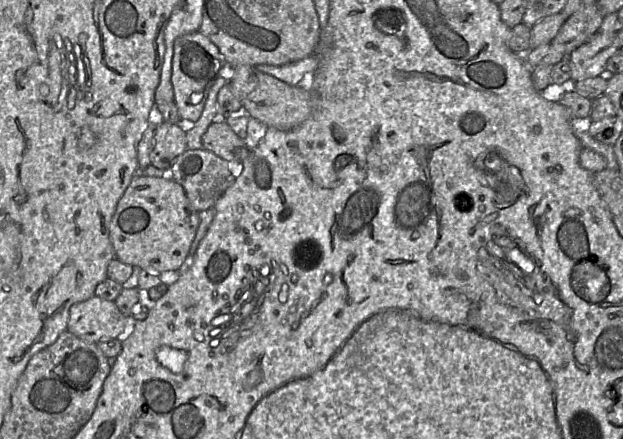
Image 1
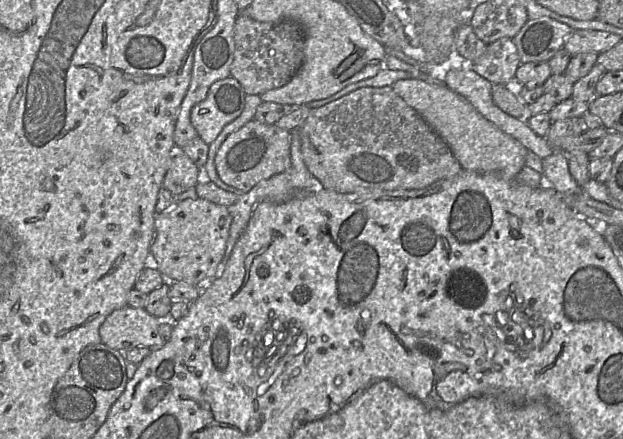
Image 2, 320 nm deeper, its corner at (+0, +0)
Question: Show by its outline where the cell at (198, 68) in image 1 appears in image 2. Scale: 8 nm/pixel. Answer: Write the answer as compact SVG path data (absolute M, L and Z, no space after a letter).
M232 75L214 82L206 98L191 110L191 123L198 136L212 143L225 125L241 115L245 97L242 85Z

